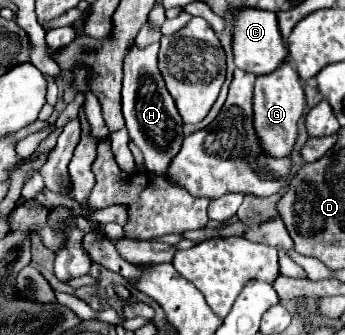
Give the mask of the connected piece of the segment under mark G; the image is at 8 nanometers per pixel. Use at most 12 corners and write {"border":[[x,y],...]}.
{"border":[[288,59],[256,77],[254,131],[268,157],[292,151],[306,113]]}

